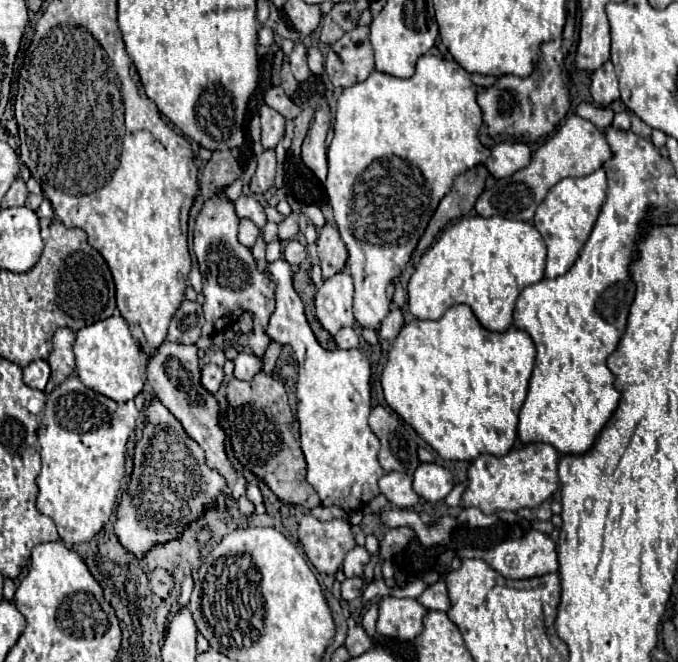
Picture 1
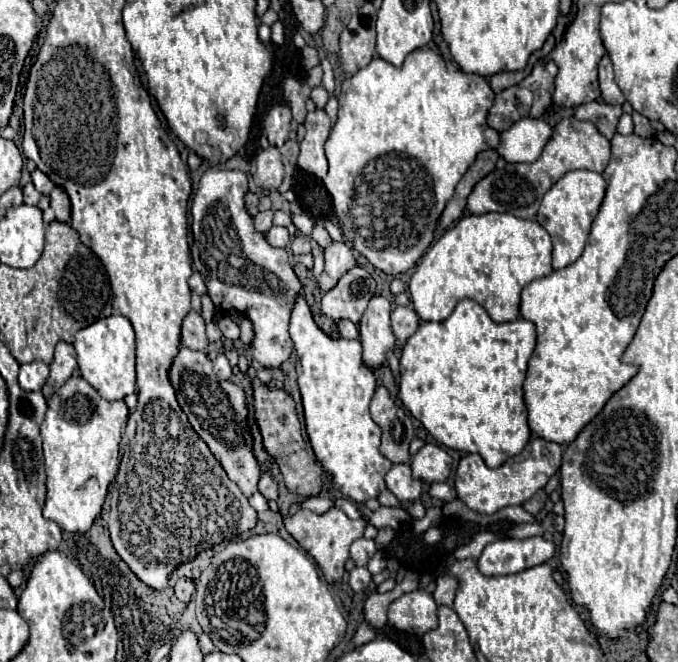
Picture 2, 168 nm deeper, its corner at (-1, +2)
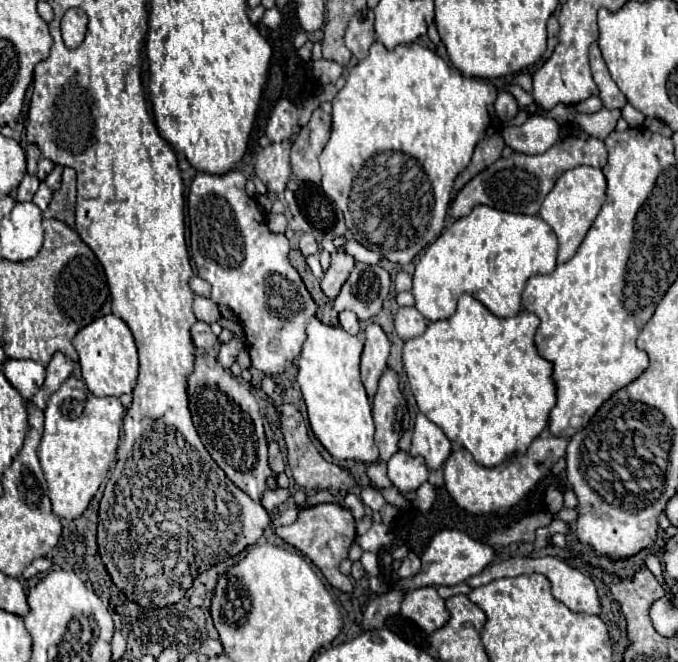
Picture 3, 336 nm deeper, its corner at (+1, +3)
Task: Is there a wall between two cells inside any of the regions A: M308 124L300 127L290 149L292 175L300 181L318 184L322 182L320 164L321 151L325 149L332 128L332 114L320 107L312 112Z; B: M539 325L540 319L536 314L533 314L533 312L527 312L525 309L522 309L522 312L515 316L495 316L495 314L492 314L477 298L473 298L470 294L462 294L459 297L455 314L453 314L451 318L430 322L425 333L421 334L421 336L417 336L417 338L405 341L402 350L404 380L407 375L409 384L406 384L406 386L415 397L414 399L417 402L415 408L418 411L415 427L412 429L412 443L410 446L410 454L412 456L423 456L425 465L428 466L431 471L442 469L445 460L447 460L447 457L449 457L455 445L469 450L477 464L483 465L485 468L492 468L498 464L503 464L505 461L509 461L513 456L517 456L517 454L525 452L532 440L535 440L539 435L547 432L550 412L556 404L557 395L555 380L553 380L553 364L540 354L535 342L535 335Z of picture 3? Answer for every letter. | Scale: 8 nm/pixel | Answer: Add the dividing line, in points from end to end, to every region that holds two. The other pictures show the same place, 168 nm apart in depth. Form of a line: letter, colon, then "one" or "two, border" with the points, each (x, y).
A: one
B: two, border (418, 412), (434, 421), (454, 444)

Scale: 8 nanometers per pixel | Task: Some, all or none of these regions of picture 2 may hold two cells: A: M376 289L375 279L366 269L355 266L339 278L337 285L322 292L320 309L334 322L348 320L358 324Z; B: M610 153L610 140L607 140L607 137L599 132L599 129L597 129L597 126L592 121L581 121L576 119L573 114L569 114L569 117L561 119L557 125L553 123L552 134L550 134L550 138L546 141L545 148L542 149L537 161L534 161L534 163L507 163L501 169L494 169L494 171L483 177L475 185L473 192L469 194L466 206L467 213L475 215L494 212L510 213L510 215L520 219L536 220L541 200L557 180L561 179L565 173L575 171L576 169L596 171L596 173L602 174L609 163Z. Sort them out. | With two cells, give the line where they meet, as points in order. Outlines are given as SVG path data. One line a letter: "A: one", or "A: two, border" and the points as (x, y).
A: one
B: one

